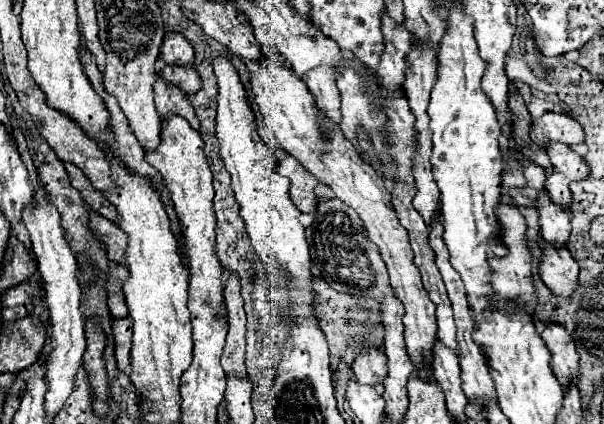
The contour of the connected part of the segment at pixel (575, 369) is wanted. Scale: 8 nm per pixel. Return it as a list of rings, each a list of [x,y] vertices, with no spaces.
[[[549,324],[545,330],[543,330],[543,340],[545,340],[545,344],[547,344],[547,348],[549,348],[549,352],[551,352],[551,370],[553,370],[553,374],[555,374],[555,378],[561,382],[561,386],[571,386],[575,380],[577,380],[577,376],[579,376],[579,354],[575,352],[575,342],[573,342],[573,338],[563,330],[563,326],[559,326],[559,324]]]

